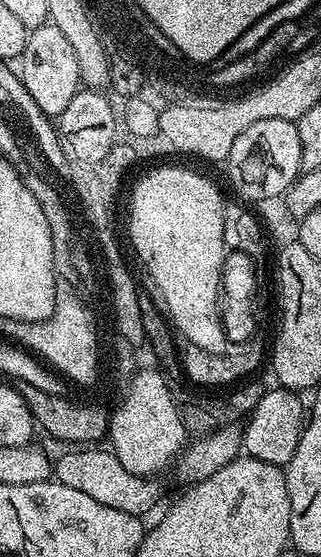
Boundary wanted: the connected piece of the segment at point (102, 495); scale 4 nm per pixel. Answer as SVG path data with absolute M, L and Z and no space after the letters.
M68 448L60 459L54 462L55 481L75 488L77 492L86 492L98 504L106 504L106 508L118 508L118 512L144 516L144 513L160 498L159 481L143 478L134 472L126 472L116 459L111 449L100 448Z

